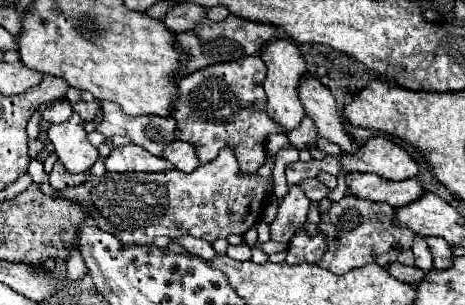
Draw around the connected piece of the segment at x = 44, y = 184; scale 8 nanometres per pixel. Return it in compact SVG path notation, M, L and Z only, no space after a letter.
M224 148L218 158L198 166L194 172L186 174L180 170L164 172L140 172L140 174L110 174L88 176L84 184L54 190L48 182L48 174L38 160L30 162L28 174L34 184L48 196L64 196L80 204L98 228L114 234L124 244L144 246L156 236L180 238L194 236L206 242L216 238L226 238L228 234L244 236L256 220L260 220L268 194L272 192L272 178L260 178L258 174L242 176L238 172L236 156L230 148Z

